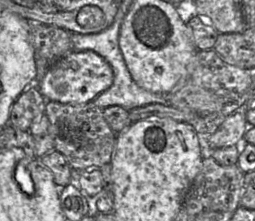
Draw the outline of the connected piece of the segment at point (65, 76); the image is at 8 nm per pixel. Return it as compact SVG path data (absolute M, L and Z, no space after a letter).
M73 50L48 69L38 85L38 90L47 101L81 104L92 102L111 87L113 80L112 67L102 56L91 50Z

